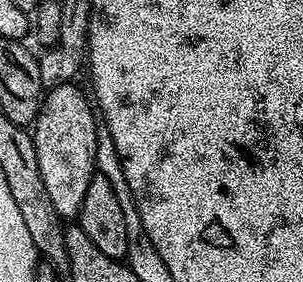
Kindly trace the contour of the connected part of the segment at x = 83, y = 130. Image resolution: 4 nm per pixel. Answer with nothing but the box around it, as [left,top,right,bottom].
[31,82,99,218]

